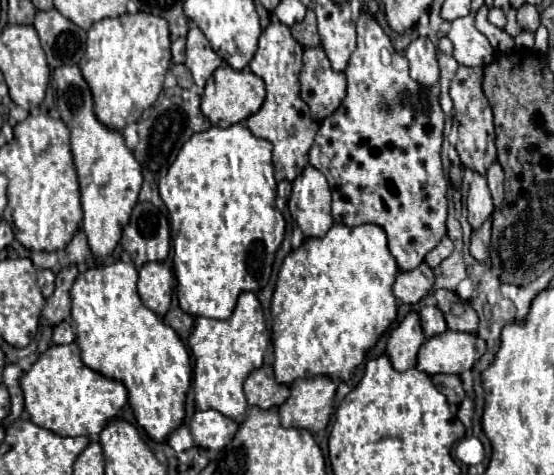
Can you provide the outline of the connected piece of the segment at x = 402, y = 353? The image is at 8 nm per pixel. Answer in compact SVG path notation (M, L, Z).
M409 313L387 339L387 355L395 371L407 371L417 363L417 351L425 343L419 315Z

